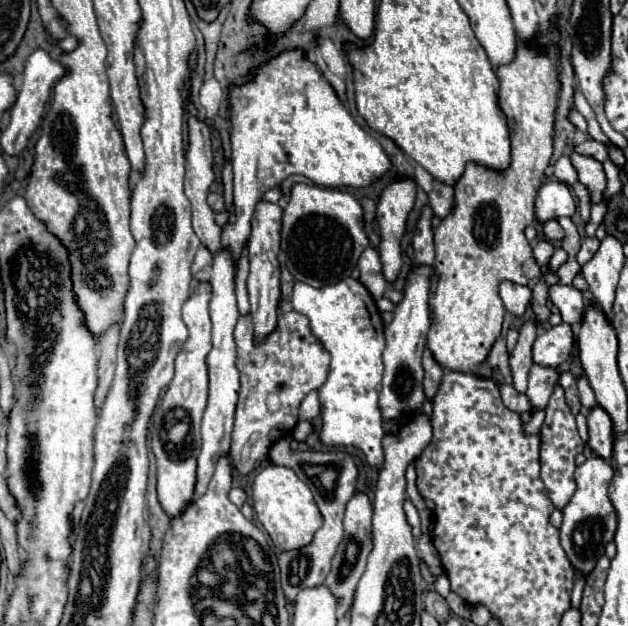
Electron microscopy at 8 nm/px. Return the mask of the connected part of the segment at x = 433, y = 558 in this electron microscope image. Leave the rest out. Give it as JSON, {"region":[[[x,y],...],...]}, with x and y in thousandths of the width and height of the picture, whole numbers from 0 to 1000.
{"region":[[[670,855],[670,861],[664,864],[664,877],[667,877],[670,893],[680,899],[686,919],[702,919],[702,915],[705,915],[702,893],[699,893],[699,883],[693,880],[693,874],[689,874],[683,855]]]}

